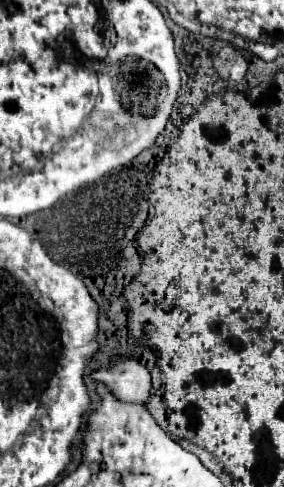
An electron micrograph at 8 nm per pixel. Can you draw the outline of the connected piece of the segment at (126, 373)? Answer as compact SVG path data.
M118 358L90 374L94 380L104 382L112 394L124 402L146 404L150 396L150 372L134 358Z

